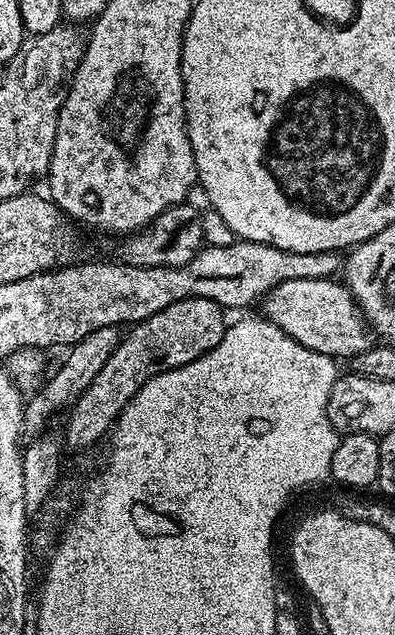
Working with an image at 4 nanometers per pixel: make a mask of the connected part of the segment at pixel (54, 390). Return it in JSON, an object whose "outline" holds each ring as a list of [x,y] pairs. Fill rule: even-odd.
{"outline":[[[110,325],[85,335],[85,339],[81,339],[76,345],[70,346],[66,350],[67,358],[60,363],[59,370],[48,379],[47,385],[41,386],[32,397],[26,398],[23,406],[24,438],[34,439],[38,437],[48,428],[47,420],[50,417],[57,416],[59,412],[62,414],[64,411],[70,410],[76,399],[87,390],[89,383],[93,383],[93,379],[97,379],[101,367],[105,367],[109,355],[113,355],[113,351],[119,345],[120,340],[120,326]]]}

